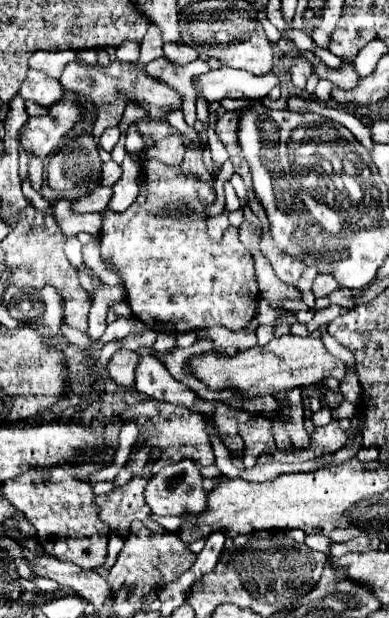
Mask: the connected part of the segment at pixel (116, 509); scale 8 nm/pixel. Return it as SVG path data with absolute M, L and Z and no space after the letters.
M152 451L150 463L142 469L140 475L132 475L132 479L124 485L116 487L108 494L96 497L99 507L99 517L104 523L108 523L112 529L118 529L118 535L126 535L126 529L134 519L148 519L150 507L144 501L144 489L148 481L154 477L152 465L156 463L160 451Z

